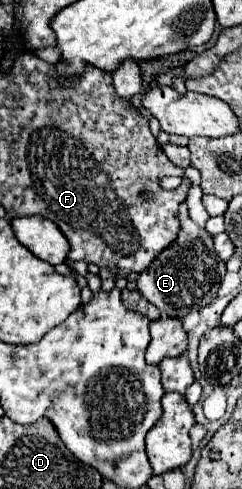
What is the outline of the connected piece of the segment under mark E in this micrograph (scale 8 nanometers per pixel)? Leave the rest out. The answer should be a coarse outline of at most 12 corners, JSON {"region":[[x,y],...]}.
{"region":[[186,204],[178,238],[136,280],[162,318],[216,296],[226,266]]}

